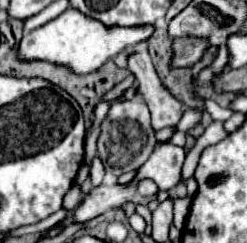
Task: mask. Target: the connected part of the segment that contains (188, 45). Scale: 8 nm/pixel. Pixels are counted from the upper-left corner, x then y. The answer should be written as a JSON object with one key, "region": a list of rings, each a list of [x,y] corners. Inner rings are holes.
{"region":[[[174,38],[170,68],[192,68],[196,62],[202,60],[206,48],[206,38]]]}

